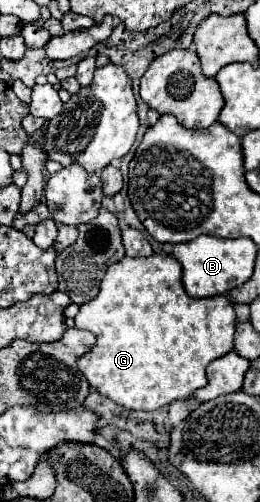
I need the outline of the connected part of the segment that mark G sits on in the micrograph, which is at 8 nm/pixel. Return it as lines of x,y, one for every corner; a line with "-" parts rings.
161,253
151,257
125,257
107,267
97,297
79,307
75,327
87,329
97,337
93,349
77,359
77,369
87,377
89,385
125,409
155,411
177,399
189,399
197,389
207,385
205,367
233,349
235,311
225,295
205,299
189,297
181,283
181,263

